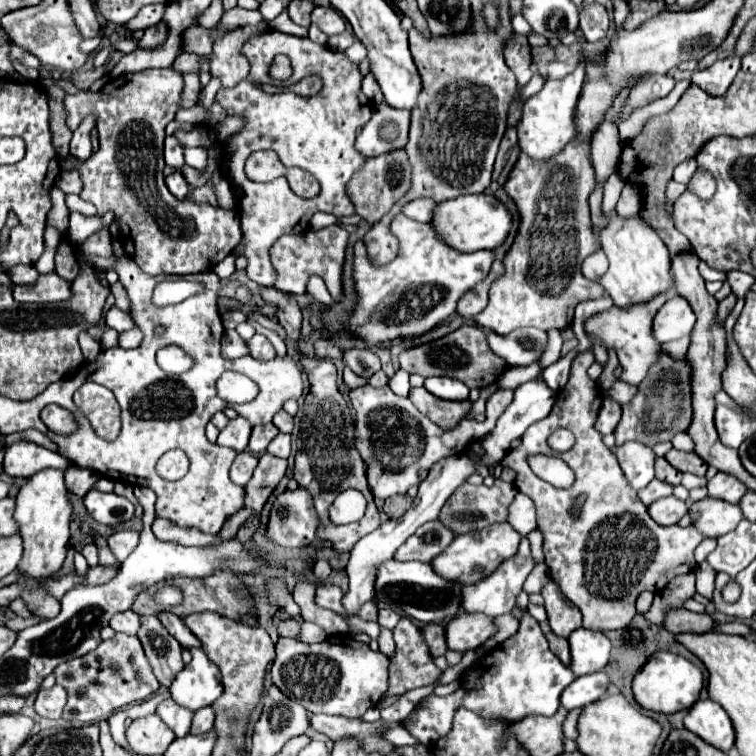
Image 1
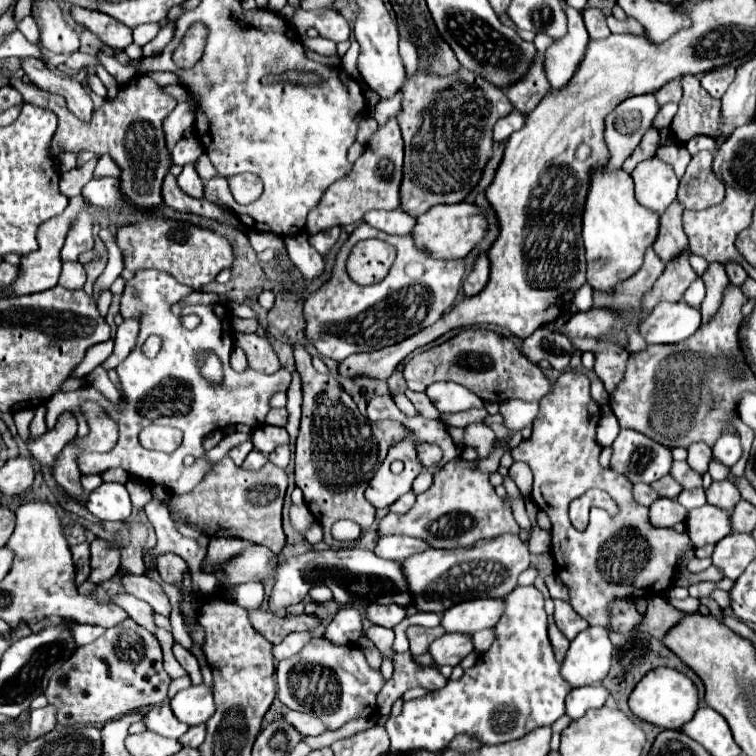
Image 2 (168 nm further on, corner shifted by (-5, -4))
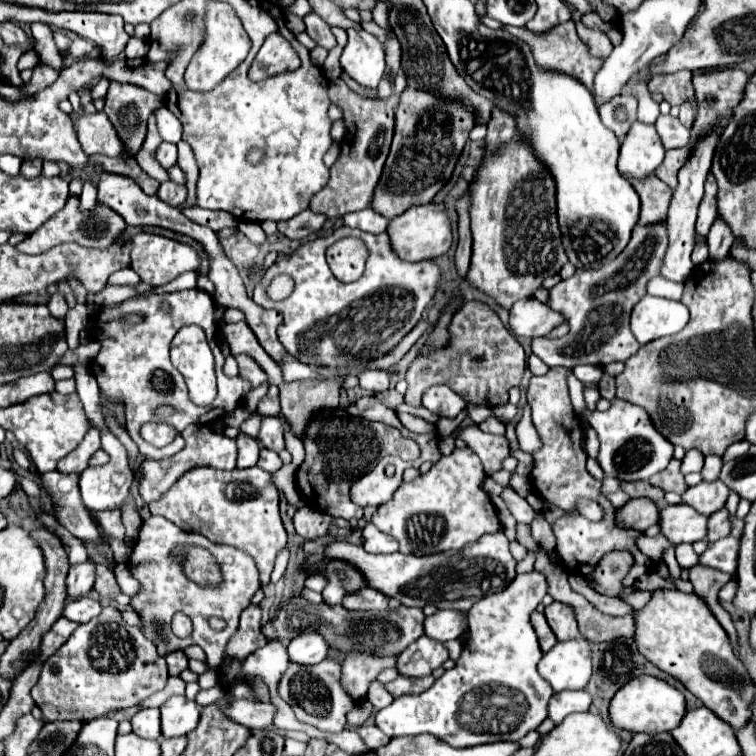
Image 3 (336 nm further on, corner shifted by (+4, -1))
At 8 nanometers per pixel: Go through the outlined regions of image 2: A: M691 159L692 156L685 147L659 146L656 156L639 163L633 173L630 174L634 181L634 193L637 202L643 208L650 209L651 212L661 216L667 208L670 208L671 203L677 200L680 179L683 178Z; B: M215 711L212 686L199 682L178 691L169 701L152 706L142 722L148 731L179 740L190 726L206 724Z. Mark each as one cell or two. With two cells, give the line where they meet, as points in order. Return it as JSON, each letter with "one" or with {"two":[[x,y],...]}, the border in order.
{"A":{"two":[[656,156],[672,168],[674,175],[679,180]]},"B":{"two":[[169,701],[171,711],[181,721],[190,725]]}}

